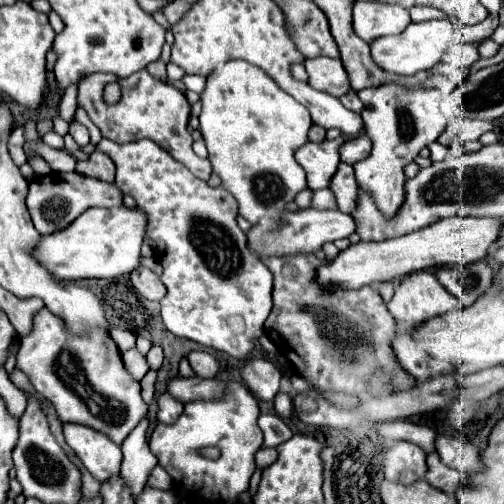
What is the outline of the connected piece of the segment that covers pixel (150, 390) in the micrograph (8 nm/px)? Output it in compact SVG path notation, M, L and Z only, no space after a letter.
M148 370L146 376L140 380L140 386L142 386L142 400L146 404L152 402L154 398L154 380L156 380L156 372L154 370Z

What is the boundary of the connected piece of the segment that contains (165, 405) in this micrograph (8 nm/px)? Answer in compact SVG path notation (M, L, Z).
M162 394L162 396L158 396L156 404L158 404L158 410L156 410L156 420L158 420L158 422L172 424L172 422L178 420L178 416L180 416L180 412L182 412L182 402L174 400L174 398L168 396L168 394Z

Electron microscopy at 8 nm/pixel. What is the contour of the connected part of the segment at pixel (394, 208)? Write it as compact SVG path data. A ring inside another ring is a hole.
M384 84L380 88L366 88L358 96L364 104L362 120L366 134L374 140L374 148L366 160L354 164L354 170L360 174L360 188L366 190L376 208L386 218L394 218L406 200L404 166L408 166L422 148L436 142L446 128L446 118L440 112L440 92L406 90L396 84Z

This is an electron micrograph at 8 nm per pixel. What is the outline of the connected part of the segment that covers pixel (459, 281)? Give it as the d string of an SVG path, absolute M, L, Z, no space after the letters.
M478 260L468 266L440 268L436 276L440 284L462 302L462 306L468 306L474 304L476 298L480 298L490 286L492 268L484 260Z

